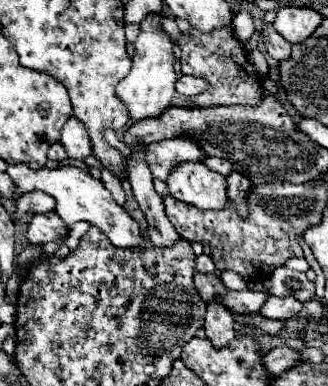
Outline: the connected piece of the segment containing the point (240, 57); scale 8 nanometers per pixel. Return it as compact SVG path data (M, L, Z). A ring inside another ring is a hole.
M228 23L222 29L212 33L200 33L198 29L190 27L188 31L180 33L176 43L180 47L180 63L182 73L192 77L202 77L208 81L208 89L200 95L188 97L194 107L220 107L220 105L248 105L258 107L262 101L262 79L258 77L254 65L248 61L244 47L234 37L234 27Z

